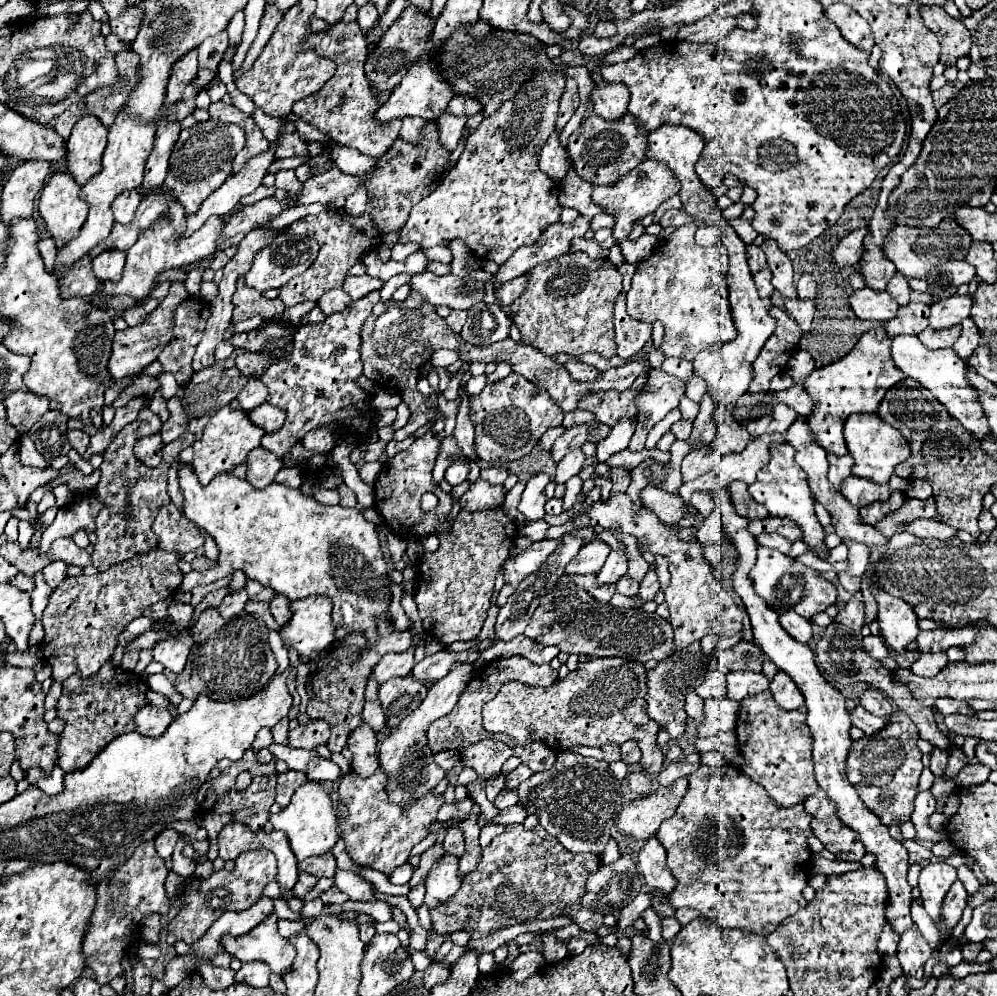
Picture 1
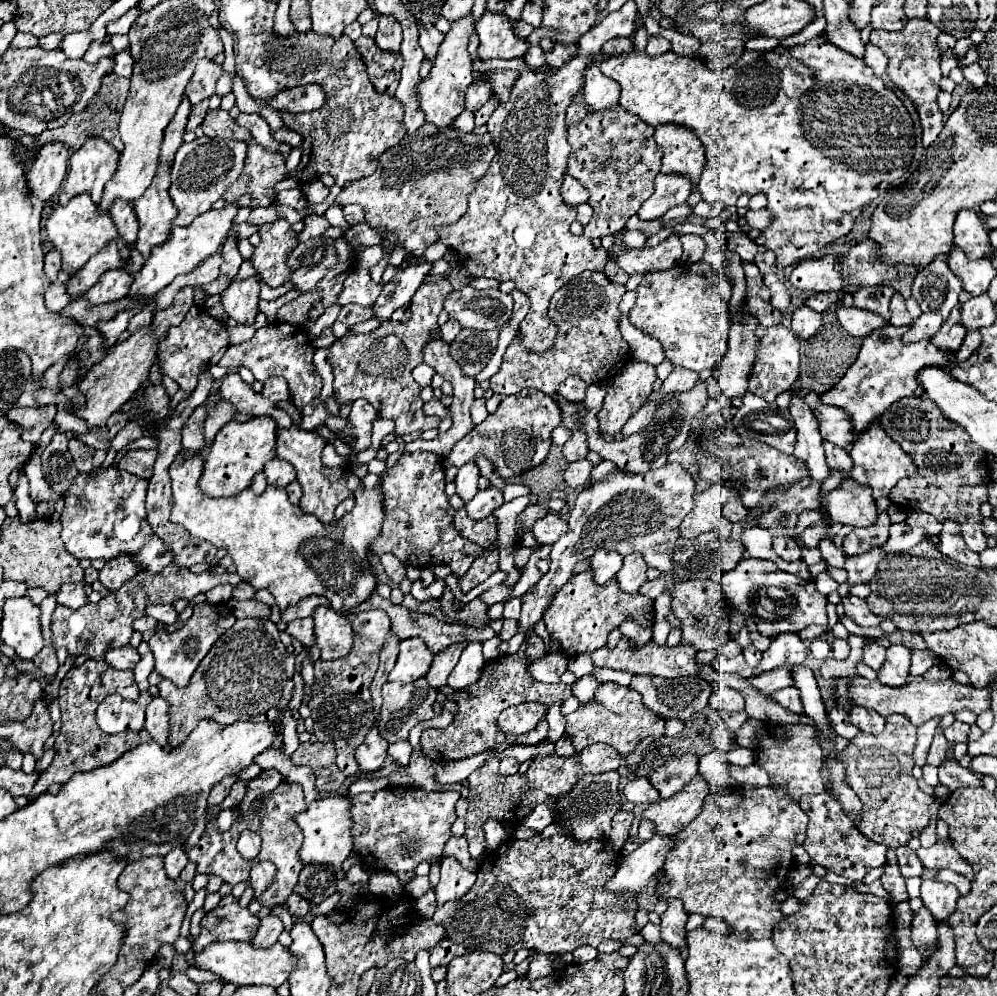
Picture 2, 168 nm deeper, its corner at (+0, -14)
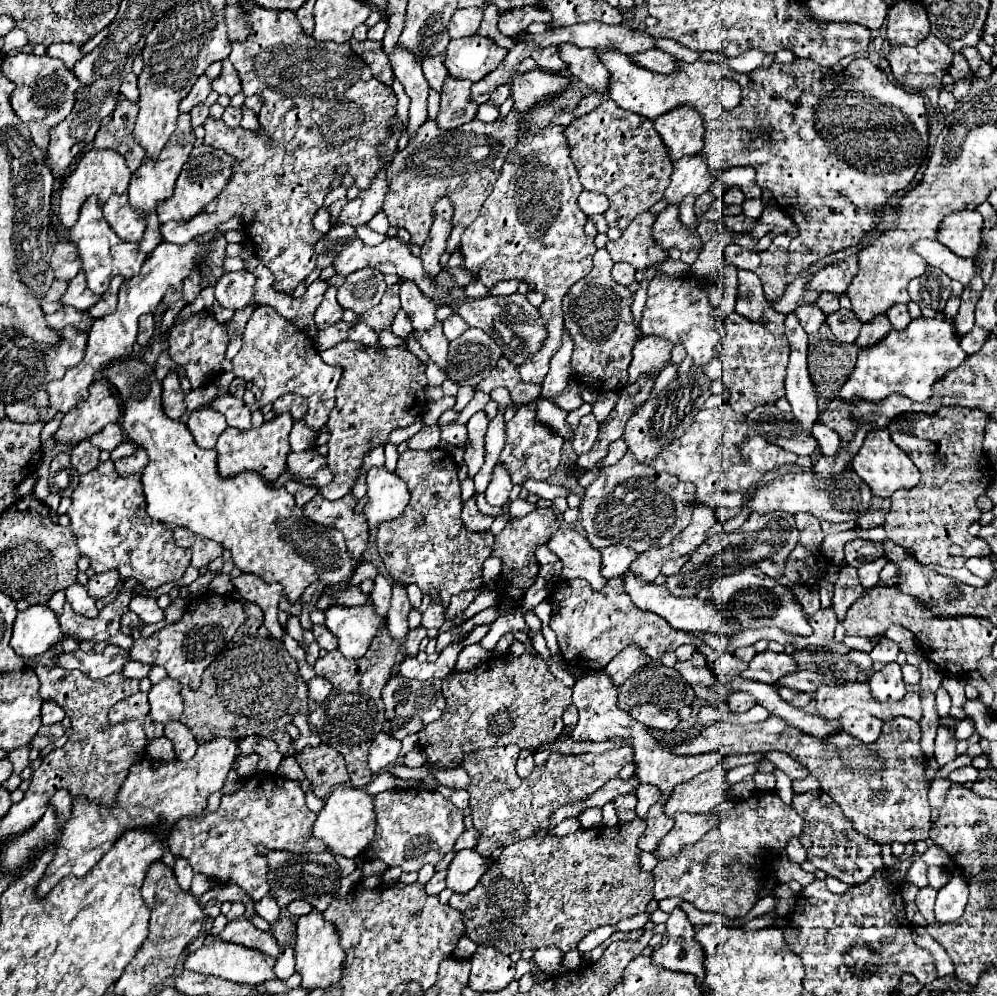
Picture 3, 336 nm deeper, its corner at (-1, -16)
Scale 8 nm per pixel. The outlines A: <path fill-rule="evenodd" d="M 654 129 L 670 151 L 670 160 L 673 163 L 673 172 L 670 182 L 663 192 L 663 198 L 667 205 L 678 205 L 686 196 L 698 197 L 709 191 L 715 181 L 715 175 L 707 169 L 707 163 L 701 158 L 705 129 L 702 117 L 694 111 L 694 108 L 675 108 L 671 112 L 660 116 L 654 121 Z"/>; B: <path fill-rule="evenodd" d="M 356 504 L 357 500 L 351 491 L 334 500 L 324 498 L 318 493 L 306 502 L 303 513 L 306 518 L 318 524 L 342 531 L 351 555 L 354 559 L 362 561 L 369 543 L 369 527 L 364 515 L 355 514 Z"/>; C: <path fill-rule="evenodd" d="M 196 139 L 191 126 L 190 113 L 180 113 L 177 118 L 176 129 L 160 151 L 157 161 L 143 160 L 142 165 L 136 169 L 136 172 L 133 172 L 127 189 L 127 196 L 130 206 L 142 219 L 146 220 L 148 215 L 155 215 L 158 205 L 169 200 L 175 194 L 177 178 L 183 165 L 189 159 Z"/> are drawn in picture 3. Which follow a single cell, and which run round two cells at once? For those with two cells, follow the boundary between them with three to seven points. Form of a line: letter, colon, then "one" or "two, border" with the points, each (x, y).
A: two, border (700, 155), (684, 155), (672, 162)
B: one
C: one

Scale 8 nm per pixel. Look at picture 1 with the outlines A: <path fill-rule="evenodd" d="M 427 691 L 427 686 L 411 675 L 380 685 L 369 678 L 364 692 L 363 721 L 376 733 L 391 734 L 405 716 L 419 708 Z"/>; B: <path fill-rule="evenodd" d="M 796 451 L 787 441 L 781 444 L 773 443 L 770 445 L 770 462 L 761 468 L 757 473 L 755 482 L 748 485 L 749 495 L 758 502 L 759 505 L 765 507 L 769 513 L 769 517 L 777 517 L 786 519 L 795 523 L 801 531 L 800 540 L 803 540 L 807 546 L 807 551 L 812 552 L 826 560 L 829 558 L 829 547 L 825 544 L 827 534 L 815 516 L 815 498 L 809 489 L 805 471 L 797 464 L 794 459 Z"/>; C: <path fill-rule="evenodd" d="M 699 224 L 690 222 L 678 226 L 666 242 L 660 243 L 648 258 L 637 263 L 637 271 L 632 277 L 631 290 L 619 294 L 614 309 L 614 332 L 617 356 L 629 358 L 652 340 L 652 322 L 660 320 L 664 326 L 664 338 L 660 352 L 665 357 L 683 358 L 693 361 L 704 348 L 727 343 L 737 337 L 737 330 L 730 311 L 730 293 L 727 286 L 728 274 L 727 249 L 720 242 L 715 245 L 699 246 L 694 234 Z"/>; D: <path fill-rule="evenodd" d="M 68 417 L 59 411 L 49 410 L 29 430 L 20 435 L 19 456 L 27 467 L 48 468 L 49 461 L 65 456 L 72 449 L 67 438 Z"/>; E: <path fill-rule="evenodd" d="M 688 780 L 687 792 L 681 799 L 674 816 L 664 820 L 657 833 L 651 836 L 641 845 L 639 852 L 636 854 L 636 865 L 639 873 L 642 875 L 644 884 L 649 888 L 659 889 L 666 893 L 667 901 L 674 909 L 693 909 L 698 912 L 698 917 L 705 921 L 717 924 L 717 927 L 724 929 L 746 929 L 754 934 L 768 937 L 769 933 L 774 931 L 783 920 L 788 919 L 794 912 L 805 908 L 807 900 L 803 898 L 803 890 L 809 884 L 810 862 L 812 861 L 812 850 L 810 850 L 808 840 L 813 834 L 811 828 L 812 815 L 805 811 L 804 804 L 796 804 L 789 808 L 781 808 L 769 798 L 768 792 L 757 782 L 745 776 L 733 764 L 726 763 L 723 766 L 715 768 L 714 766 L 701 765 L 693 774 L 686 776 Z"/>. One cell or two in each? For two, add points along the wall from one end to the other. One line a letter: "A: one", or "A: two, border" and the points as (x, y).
A: two, border (380, 685), (377, 688), (379, 703), (386, 721), (393, 729)
B: one
C: two, border (626, 294), (625, 310), (634, 319), (650, 323)
D: two, border (28, 433), (27, 435), (34, 443), (36, 449), (48, 461)
E: two, border (654, 836), (665, 850), (665, 862), (676, 881), (668, 895)

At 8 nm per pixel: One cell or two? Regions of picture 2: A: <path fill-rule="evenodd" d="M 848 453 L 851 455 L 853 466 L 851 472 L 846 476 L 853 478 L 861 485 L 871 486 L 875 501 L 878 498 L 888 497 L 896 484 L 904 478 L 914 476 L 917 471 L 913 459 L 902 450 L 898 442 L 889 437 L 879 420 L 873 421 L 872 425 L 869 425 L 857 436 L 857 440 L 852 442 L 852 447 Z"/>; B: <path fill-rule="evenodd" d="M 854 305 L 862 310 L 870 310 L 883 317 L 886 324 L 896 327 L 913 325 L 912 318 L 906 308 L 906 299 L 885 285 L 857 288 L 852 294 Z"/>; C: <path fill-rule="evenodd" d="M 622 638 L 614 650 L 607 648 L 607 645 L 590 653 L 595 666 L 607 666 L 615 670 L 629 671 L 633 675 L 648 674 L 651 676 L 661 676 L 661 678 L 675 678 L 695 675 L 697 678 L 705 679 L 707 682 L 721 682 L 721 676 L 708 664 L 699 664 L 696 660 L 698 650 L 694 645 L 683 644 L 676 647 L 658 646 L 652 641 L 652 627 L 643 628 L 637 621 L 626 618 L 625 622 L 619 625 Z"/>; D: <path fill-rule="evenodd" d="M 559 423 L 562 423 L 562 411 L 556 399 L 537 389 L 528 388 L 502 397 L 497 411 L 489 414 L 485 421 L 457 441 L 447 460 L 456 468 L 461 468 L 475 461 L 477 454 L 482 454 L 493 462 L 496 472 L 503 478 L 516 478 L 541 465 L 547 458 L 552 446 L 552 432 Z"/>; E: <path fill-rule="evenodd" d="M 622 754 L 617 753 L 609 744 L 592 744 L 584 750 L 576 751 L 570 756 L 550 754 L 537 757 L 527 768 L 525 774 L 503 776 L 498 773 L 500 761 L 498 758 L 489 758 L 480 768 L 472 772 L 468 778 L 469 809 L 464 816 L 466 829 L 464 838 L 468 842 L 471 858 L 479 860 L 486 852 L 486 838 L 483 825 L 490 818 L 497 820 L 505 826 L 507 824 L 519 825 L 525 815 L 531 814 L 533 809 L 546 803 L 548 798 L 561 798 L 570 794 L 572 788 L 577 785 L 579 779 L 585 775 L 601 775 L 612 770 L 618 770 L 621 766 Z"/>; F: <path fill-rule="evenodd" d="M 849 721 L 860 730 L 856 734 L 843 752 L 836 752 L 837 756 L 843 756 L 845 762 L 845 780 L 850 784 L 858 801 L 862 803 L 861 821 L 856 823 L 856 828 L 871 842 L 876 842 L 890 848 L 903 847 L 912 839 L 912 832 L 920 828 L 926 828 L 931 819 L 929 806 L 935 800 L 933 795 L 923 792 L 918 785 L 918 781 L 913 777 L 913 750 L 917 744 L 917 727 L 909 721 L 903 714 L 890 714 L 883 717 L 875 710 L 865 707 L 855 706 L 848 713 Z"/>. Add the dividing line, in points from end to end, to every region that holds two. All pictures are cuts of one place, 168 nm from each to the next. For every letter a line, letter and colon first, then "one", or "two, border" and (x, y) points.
A: one
B: two, border (896, 293), (889, 300), (888, 323)
C: two, border (622, 637), (635, 647), (640, 647), (649, 640), (651, 641)
D: one
E: one
F: two, border (886, 717), (884, 727), (878, 733), (860, 732)

